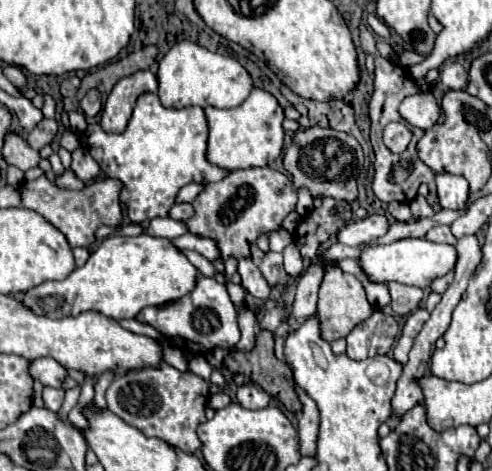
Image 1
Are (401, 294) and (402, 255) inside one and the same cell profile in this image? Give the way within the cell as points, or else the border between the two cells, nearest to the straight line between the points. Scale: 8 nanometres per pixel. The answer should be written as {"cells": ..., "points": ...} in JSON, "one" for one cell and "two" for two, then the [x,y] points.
{"cells":"two","points":[[386,283],[389,283],[390,281],[397,281],[398,283],[403,283],[404,285],[419,287],[422,290]]}

